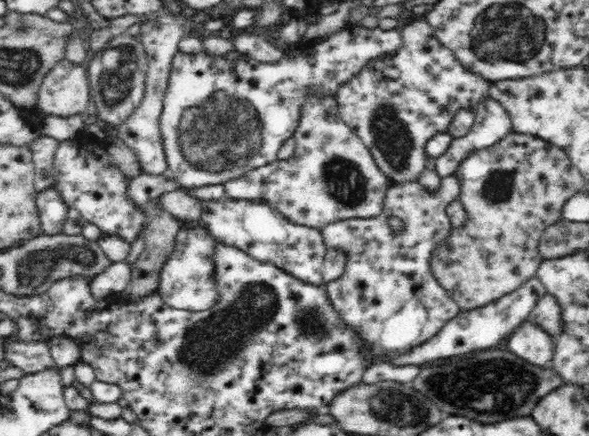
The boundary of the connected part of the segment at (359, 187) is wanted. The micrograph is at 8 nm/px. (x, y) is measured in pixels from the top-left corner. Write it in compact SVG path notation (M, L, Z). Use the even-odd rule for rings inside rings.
M314 89L303 97L300 118L294 131L295 149L291 157L269 162L267 165L249 170L238 178L224 183L227 197L271 205L286 218L291 217L297 225L313 226L321 229L331 221L343 218L373 218L382 213L386 201L386 191L391 181L379 169L369 148L347 125L339 113L337 100L333 96L319 96Z

